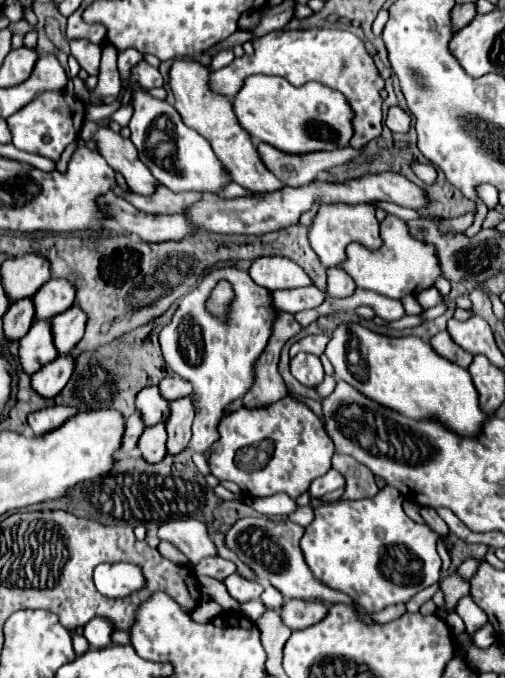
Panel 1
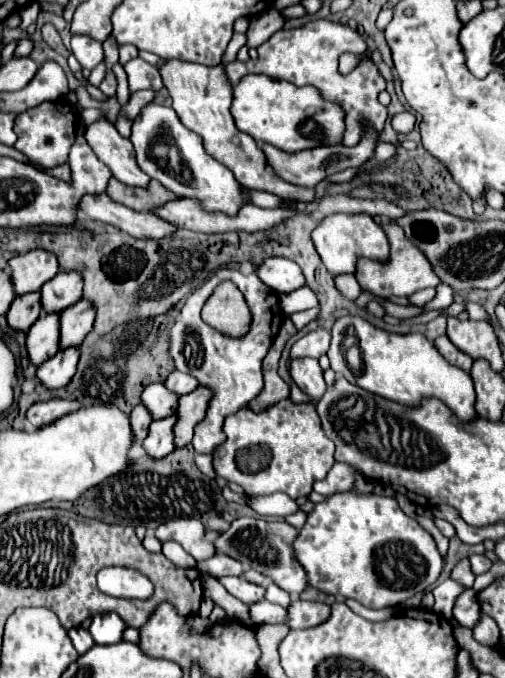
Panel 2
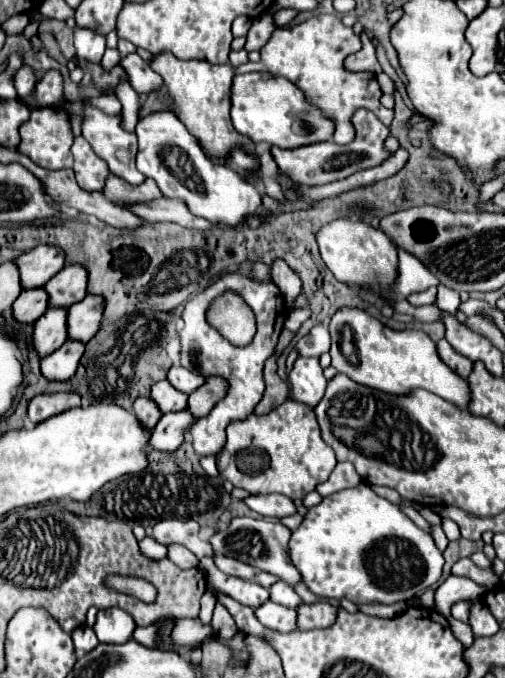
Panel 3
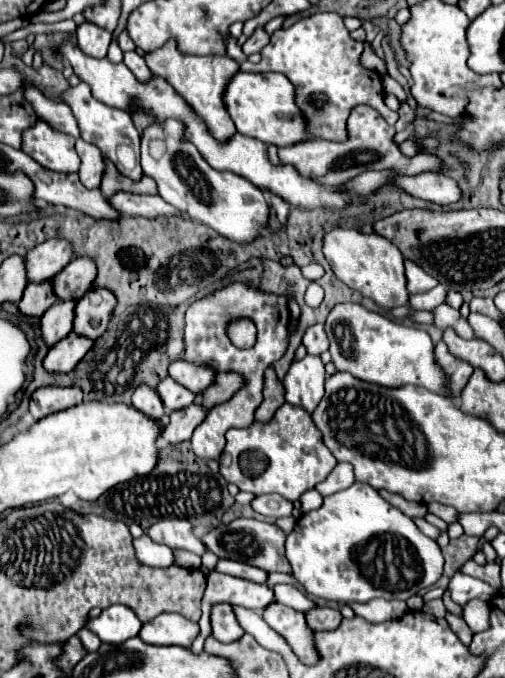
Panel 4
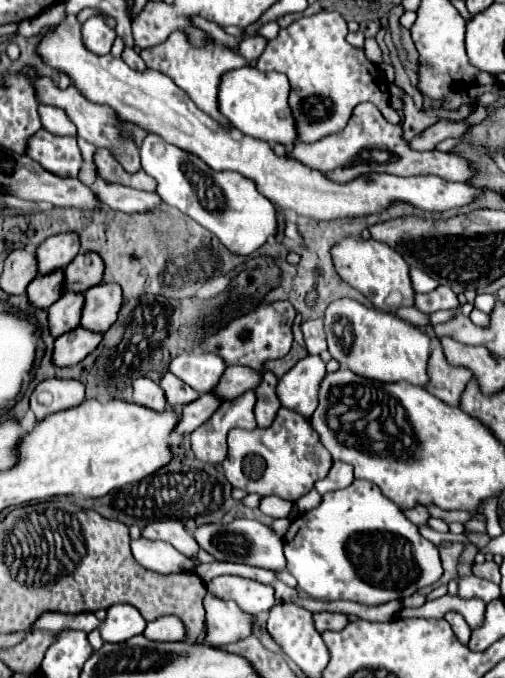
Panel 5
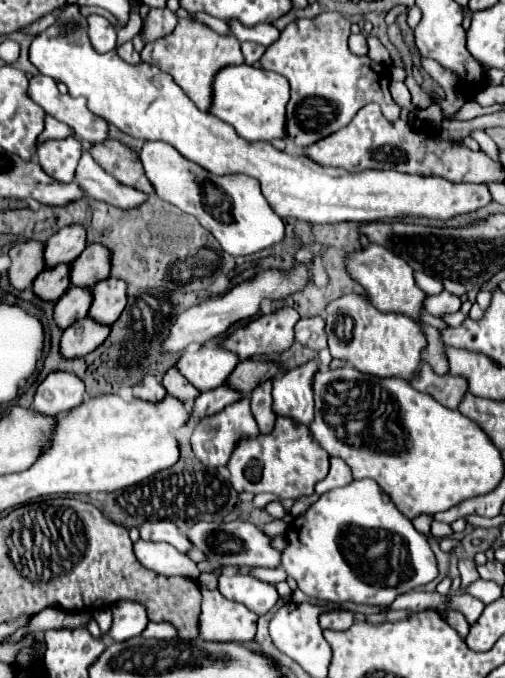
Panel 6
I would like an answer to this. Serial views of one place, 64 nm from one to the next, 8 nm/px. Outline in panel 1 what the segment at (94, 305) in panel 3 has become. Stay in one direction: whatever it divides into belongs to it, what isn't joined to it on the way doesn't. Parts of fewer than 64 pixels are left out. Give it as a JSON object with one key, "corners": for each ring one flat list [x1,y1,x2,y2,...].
{"corners":[[72,306,68,308,68,312,54,316,50,320,50,326,52,326,52,338,58,354,68,354,84,334,84,312]]}

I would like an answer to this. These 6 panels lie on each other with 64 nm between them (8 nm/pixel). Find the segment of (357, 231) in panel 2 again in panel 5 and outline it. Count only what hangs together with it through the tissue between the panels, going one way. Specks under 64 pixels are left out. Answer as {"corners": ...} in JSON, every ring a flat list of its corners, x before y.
{"corners":[[344,236,340,242,332,246,330,256,340,278,348,282,352,288,360,290,378,310,396,312,400,306,412,306,414,290,408,276,408,264,388,244,378,242,374,238,364,240,356,236]]}

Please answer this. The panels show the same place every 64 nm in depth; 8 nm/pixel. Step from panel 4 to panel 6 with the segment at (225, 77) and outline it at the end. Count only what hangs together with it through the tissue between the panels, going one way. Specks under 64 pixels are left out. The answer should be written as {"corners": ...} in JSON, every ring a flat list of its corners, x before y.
{"corners":[[180,20,172,34,146,44,142,50,142,60,170,74,174,82,190,96,190,100,204,112,208,112,212,106,212,82,216,72,230,64,244,64,240,44,234,36,220,36,208,26,188,20]]}

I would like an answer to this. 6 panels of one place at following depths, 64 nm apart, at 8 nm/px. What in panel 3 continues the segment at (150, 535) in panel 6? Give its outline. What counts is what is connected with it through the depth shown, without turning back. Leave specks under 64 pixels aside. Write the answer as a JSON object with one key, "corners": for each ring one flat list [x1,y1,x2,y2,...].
{"corners":[[172,518,172,520,160,520,154,526,152,536,160,542,160,544,182,544,186,546,196,558,204,558,204,556,214,556,214,550,210,546,210,542,204,542,198,538,200,532,200,524,192,518]]}

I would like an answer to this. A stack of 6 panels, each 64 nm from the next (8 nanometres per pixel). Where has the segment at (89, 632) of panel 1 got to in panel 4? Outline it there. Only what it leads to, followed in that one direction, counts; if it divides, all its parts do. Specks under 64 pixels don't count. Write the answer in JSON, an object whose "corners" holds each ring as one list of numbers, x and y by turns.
{"corners":[[110,606,104,608,98,618,88,620,86,628,90,628,102,642,120,644,136,636,138,630,142,628,142,622,136,618,136,614,130,608]]}

